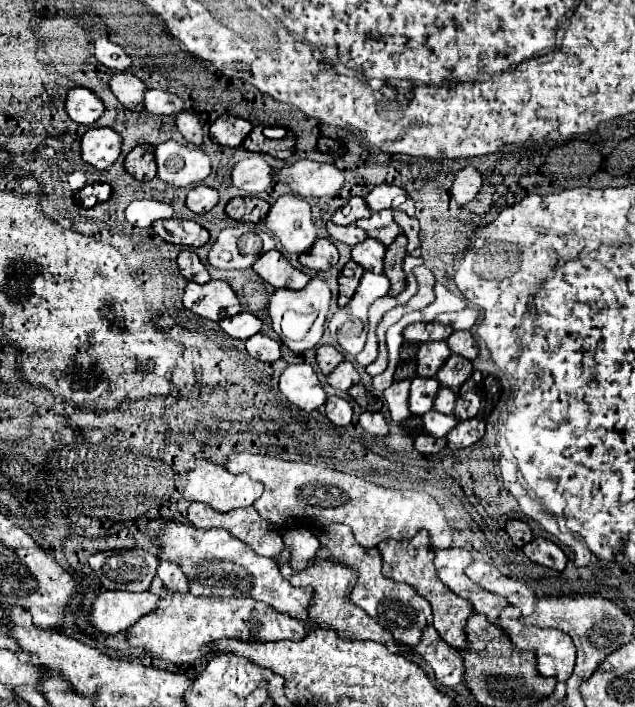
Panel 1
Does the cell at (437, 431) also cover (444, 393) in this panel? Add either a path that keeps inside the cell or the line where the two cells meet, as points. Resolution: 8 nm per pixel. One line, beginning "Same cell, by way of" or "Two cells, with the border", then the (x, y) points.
Two cells, with the border (433, 408), (436, 411), (443, 413), (444, 415), (453, 414)

